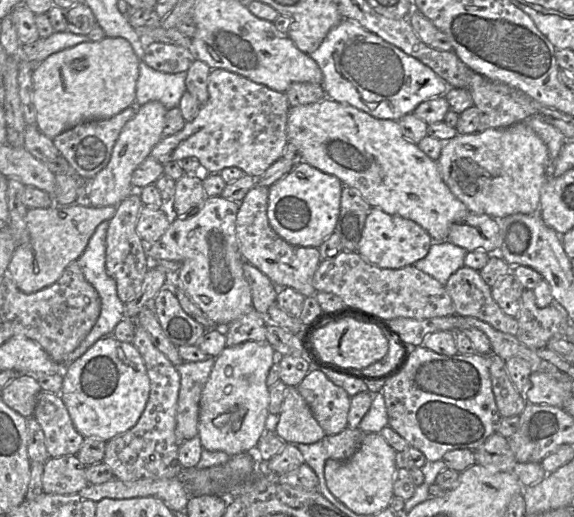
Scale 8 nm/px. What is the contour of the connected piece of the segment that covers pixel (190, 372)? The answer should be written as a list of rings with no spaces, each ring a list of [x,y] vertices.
[[[207,357],[197,362],[184,361],[176,366],[180,375],[176,416],[178,444],[198,436],[201,394],[214,366],[215,358]]]

